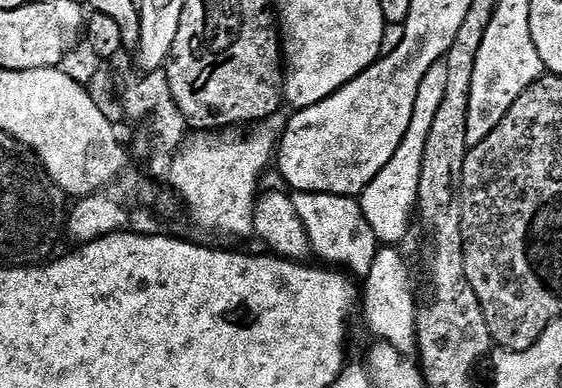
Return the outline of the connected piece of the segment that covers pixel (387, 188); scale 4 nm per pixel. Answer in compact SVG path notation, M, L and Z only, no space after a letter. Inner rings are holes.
M419 92L415 114L411 118L411 126L407 126L407 134L403 142L399 142L399 150L395 150L395 158L371 178L371 182L361 192L359 203L367 222L371 222L371 230L375 230L375 238L382 245L397 246L409 232L409 223L414 223L417 208L417 187L423 162L423 150L427 138L425 128L429 125L429 116L425 116L425 92Z

